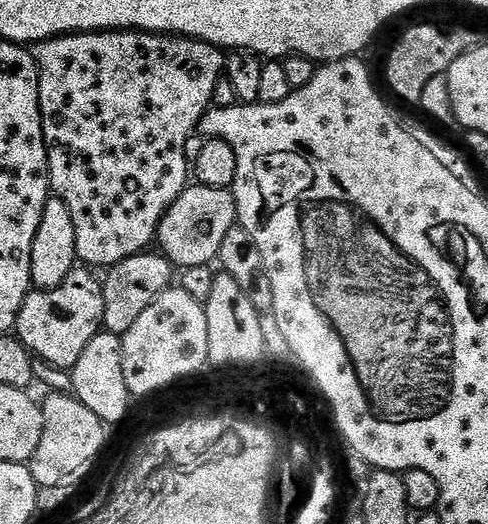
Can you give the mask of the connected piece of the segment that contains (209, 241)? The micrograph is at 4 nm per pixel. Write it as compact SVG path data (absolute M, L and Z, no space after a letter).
M190 184L185 191L171 204L171 208L163 217L157 229L155 239L160 253L173 263L174 267L209 266L220 255L223 239L227 232L238 225L237 209L233 199L233 190L220 190Z

